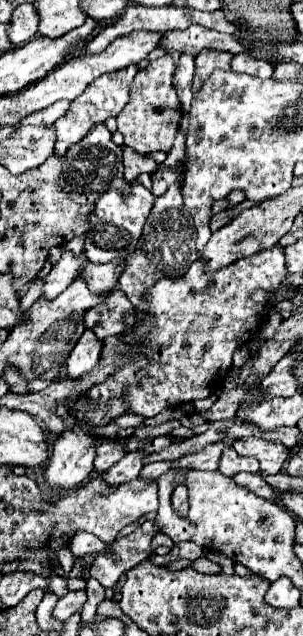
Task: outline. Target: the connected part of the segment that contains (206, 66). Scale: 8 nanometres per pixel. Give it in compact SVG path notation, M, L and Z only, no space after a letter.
M203 50L201 54L195 56L195 78L193 78L193 86L191 86L191 92L195 94L205 78L209 78L209 74L217 68L221 70L229 70L229 62L231 62L233 54L229 52L219 52L219 50Z

